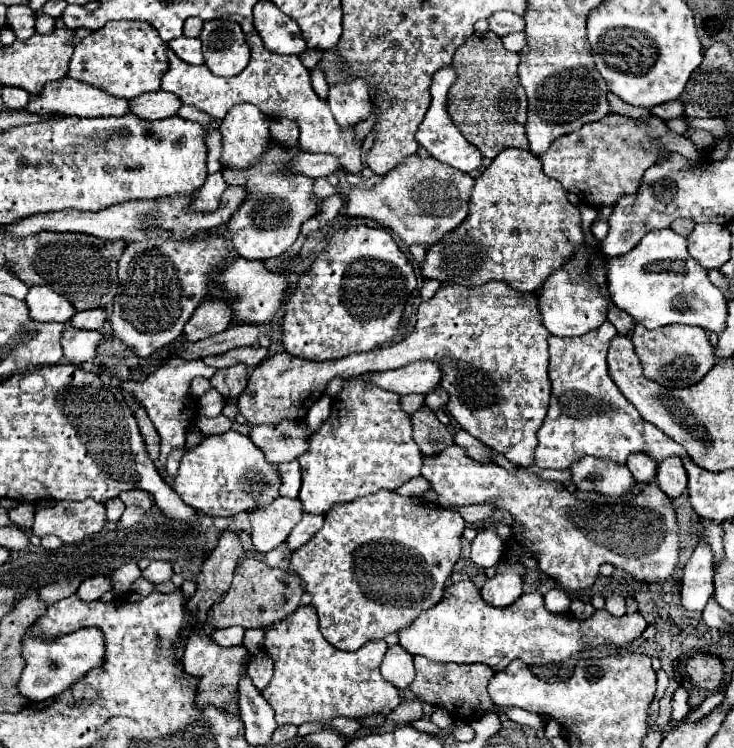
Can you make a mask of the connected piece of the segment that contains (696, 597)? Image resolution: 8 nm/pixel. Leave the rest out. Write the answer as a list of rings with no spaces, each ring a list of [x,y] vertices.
[[[699,541],[691,559],[683,567],[681,603],[685,609],[703,611],[709,597],[713,597],[713,551],[707,543]]]

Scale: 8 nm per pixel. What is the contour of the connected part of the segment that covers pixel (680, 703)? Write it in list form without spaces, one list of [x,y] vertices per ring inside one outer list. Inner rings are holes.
[[[677,687],[675,695],[673,695],[673,721],[683,721],[687,715],[691,713],[689,701],[687,701],[687,691],[683,687]]]

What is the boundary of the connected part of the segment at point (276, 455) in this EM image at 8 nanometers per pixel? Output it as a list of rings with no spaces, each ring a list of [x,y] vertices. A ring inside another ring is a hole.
[[[283,419],[273,425],[253,425],[249,437],[269,463],[279,465],[299,459],[309,449],[311,431],[305,421]]]

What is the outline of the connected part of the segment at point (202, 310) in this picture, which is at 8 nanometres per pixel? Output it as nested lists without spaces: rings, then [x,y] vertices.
[[[225,299],[203,301],[185,325],[185,339],[195,343],[199,339],[207,339],[209,335],[225,331],[231,323],[231,313],[233,311]]]

